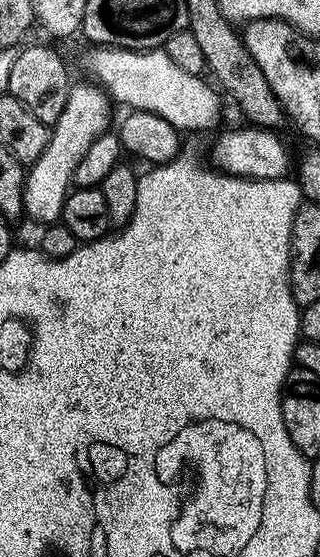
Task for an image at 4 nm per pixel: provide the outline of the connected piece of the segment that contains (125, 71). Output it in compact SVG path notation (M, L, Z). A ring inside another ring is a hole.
M110 46L91 48L87 54L87 70L118 105L120 102L127 106L123 108L153 112L169 120L169 124L173 124L180 132L207 130L219 118L216 87L210 81L202 82L204 79L200 75L177 68L177 64L173 64L173 60L169 60L162 49L112 50Z

